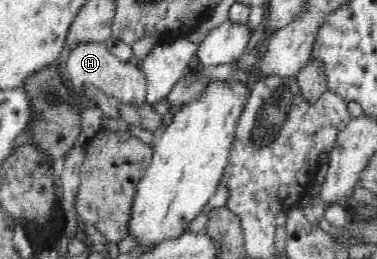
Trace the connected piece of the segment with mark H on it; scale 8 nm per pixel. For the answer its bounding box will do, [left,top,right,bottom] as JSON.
[66,43,147,106]

